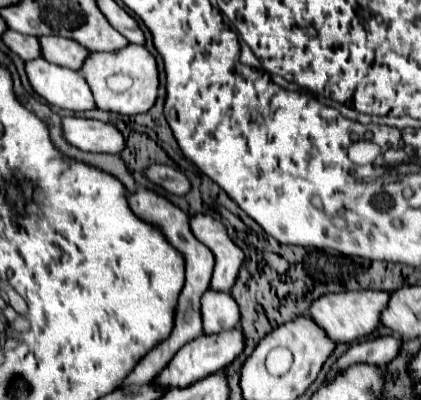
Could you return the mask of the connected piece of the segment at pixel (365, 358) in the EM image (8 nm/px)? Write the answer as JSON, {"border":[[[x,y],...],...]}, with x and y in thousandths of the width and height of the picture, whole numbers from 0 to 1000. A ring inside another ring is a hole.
{"border":[[[912,840],[912,845],[888,845],[869,855],[836,860],[784,920],[774,950],[765,960],[784,960],[808,930],[817,930],[836,910],[879,910],[879,915],[912,915],[922,900],[936,900],[941,880],[950,875],[950,850],[936,840]]]}

